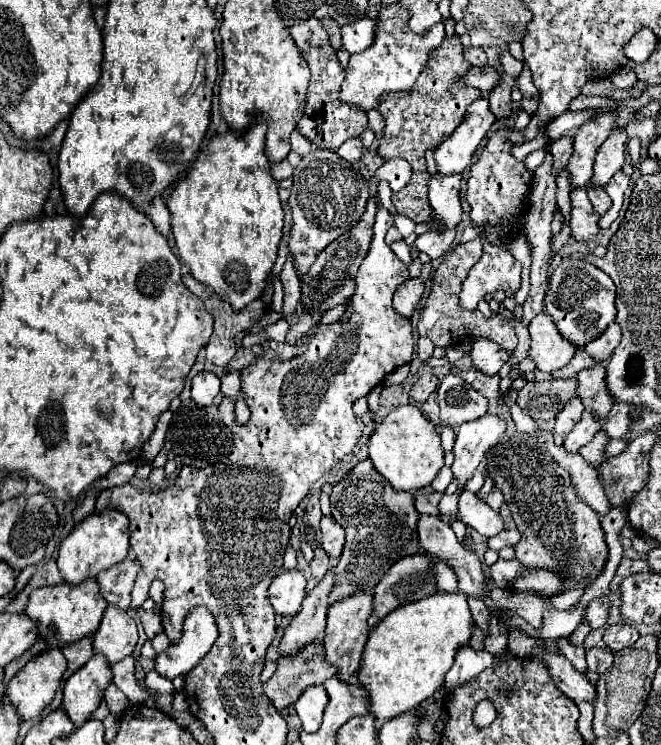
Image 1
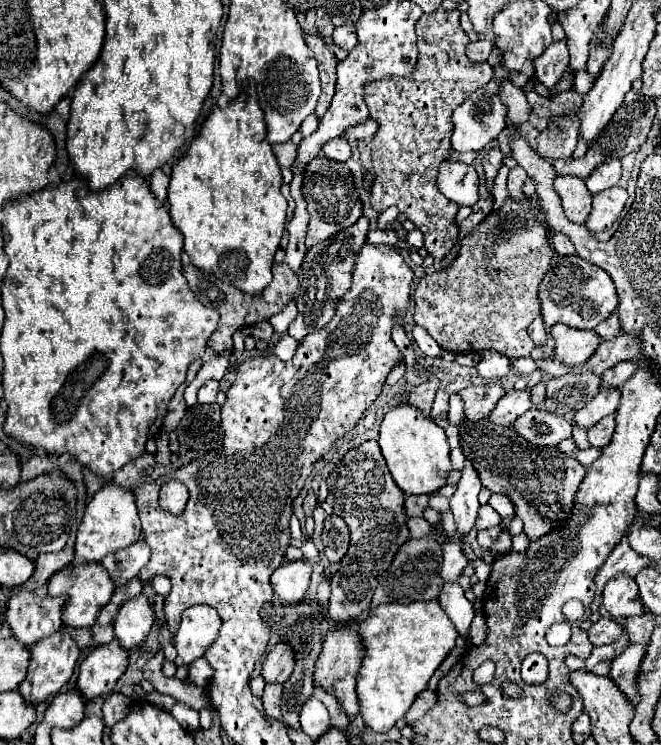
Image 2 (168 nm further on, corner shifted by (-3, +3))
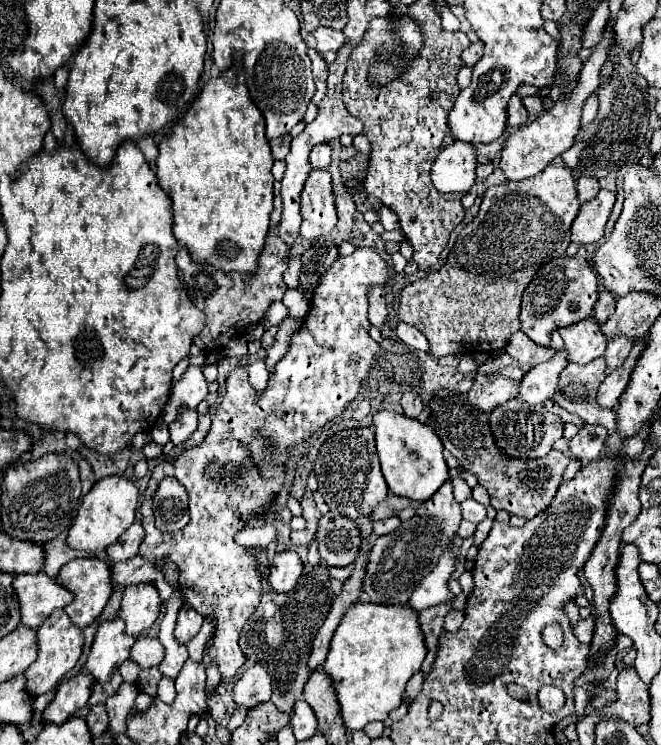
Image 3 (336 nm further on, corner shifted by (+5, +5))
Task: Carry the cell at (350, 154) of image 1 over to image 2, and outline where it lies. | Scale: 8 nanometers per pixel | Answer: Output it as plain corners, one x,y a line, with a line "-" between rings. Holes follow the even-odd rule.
332,139
330,143
326,143
326,145
322,147
322,151
324,151
324,155
326,155
328,159
340,161
340,163
344,163
346,159
350,159
350,155
352,155
350,145
346,143
346,139

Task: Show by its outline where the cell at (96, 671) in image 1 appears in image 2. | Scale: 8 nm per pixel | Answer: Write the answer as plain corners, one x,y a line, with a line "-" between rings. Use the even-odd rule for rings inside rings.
110,641
94,649
80,665
78,689
84,699
94,699
98,695
110,693
116,681
124,675
128,667
130,651
124,651
118,641

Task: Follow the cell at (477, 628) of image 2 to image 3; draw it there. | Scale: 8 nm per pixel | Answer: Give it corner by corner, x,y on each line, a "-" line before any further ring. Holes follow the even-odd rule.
450,611
446,615
446,619
444,619
444,629
446,631
458,631
462,621
464,621
464,613
462,611

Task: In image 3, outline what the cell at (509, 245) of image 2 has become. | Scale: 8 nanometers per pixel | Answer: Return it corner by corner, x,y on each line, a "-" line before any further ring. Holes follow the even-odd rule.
554,163
530,179
506,181
502,185
488,187
482,197
478,215
460,231
456,245
446,259
446,265
436,273
428,273
424,279
408,283
402,289
398,319
418,327
426,335
432,357
462,357
504,349
512,333
520,329
518,315
524,289
540,265
564,255
570,243
570,225
578,215
578,209
580,201
574,175
566,167

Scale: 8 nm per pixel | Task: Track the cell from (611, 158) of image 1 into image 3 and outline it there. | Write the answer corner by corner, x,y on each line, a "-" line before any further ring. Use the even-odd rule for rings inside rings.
580,177
576,189
578,189
578,199
584,203
584,201
590,201
592,197
598,195
600,185
598,185
596,177

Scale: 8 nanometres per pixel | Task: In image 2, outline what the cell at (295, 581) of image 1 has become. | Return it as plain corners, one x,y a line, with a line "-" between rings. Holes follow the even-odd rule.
304,559
286,561
272,573
272,589
282,603
298,603
310,585
312,565

